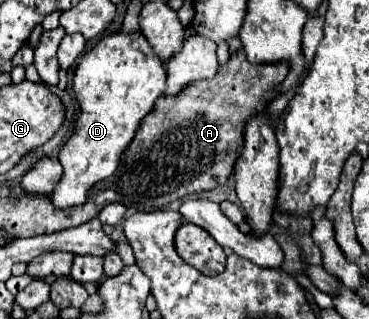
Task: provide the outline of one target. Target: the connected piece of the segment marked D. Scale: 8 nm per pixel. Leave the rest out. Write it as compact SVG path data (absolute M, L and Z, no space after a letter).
M141 29L133 33L117 31L111 35L105 35L93 49L89 49L77 63L75 77L73 77L73 91L77 95L77 101L81 105L81 113L75 125L75 135L69 137L69 141L63 145L59 153L59 161L63 165L63 177L57 183L55 191L51 193L55 207L73 207L73 205L83 205L87 199L87 191L91 189L93 183L107 179L109 175L115 173L119 165L119 157L131 143L141 119L153 109L155 101L165 95L167 87L167 71L165 63L159 55L155 55L153 47L141 33Z

